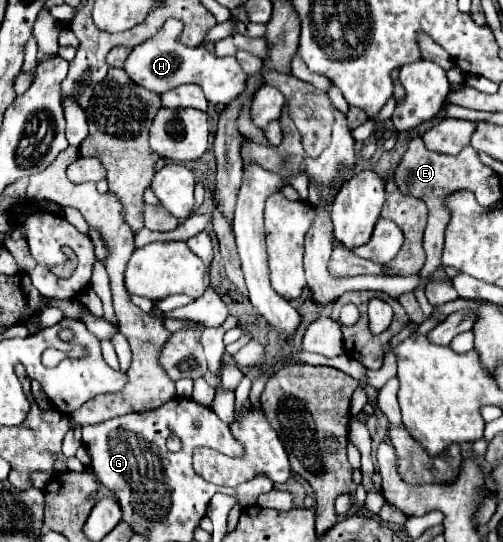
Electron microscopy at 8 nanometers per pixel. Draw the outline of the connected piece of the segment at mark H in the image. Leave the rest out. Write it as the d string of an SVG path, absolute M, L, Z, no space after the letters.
M179 20L165 22L165 26L161 28L161 32L157 36L145 40L143 44L139 44L131 50L131 54L123 66L125 72L129 74L129 78L133 78L133 82L137 82L139 86L143 86L151 92L157 92L157 94L177 88L181 84L195 82L195 84L203 86L205 96L211 104L219 104L219 106L229 104L233 98L237 98L243 92L247 74L241 70L235 56L217 58L205 46L189 48L189 46L177 42L177 36L181 30L183 30L183 24Z

